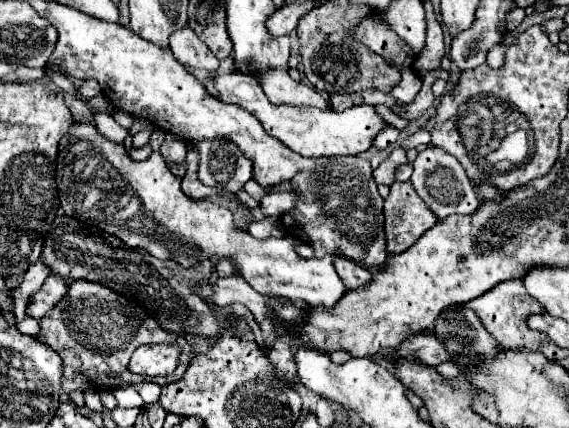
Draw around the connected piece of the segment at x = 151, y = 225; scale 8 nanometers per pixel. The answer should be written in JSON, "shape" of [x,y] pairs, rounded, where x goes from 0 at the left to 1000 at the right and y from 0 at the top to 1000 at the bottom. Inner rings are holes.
{"shape":[[[134,280],[130,294],[123,294],[123,308],[109,322],[102,336],[102,374],[98,374],[98,425],[102,425],[102,458],[105,458],[105,481],[116,505],[137,509],[141,519],[172,533],[183,547],[193,547],[218,565],[218,575],[228,579],[250,579],[271,603],[281,607],[306,607],[316,621],[344,621],[355,607],[369,607],[373,598],[380,603],[401,603],[418,640],[446,668],[460,692],[467,687],[489,687],[492,696],[510,696],[510,701],[531,701],[541,706],[545,715],[576,715],[583,720],[605,678],[601,654],[594,650],[583,598],[569,603],[524,603],[517,589],[520,561],[517,556],[471,556],[471,561],[450,561],[443,556],[432,537],[418,533],[408,519],[408,500],[401,486],[366,472],[366,467],[337,467],[330,463],[320,439],[316,421],[292,393],[292,379],[281,360],[281,341],[288,332],[288,308],[271,304],[264,318],[264,341],[267,360],[250,374],[236,379],[225,364],[225,350],[218,336],[200,336],[186,318],[172,308],[172,299],[158,280]]]}

